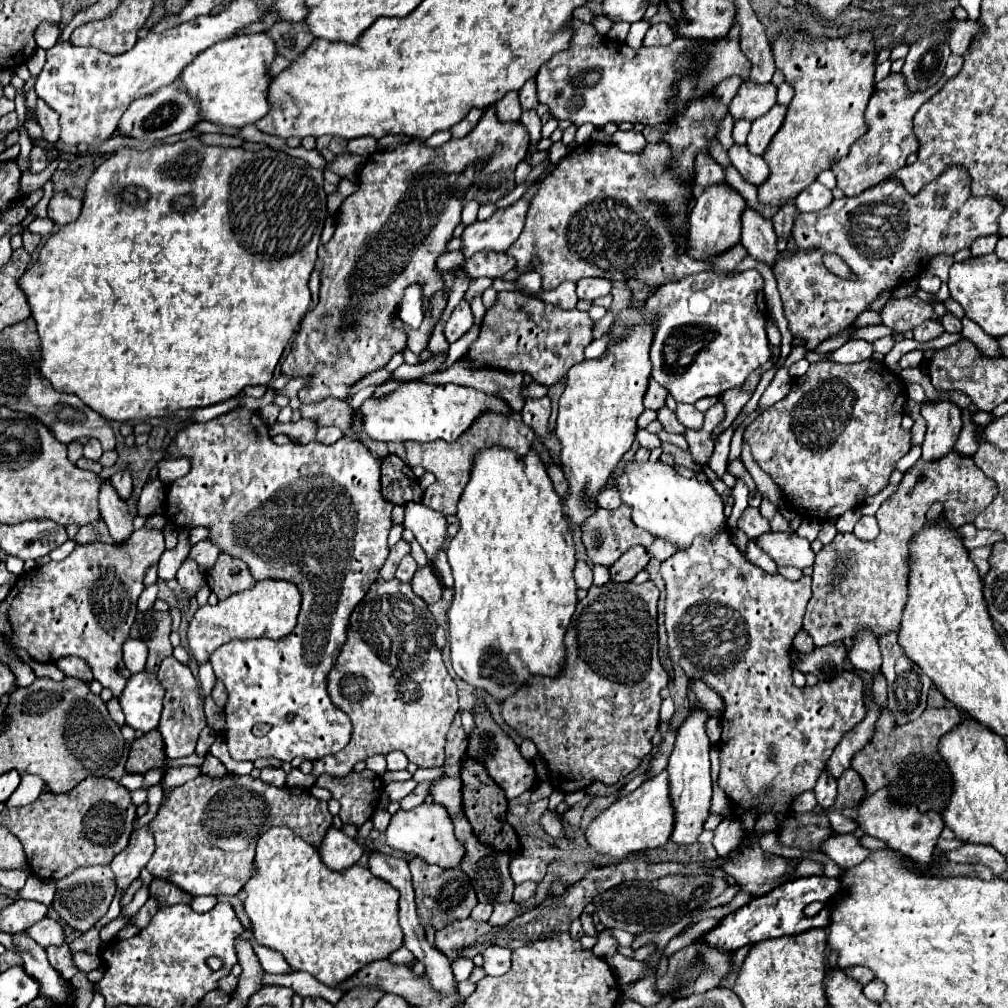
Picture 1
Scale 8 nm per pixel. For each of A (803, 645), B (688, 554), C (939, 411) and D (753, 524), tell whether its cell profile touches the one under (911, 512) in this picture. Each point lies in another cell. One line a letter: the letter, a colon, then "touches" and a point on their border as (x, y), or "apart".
A: touches (809, 636)
B: touches (807, 603)
C: touches (937, 459)
D: apart

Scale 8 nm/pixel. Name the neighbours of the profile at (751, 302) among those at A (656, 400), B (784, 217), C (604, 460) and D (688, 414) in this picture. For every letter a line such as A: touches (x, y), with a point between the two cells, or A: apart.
A: touches (660, 385)
B: apart
C: touches (650, 347)
D: touches (686, 403)

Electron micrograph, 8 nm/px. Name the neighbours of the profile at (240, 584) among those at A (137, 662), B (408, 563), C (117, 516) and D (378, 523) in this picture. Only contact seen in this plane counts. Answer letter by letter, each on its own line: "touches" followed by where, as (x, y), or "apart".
A: apart
B: apart
C: apart
D: touches (243, 562)

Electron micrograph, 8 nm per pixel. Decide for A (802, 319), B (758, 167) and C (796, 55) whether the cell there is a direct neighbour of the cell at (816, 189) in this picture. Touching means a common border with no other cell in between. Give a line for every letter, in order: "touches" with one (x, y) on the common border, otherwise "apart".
A: touches (811, 211)
B: apart
C: touches (803, 189)

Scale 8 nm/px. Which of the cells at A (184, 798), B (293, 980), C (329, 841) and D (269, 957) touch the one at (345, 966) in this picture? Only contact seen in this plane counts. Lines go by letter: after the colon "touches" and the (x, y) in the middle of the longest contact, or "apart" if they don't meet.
A: touches (268, 830)
B: touches (317, 978)
C: touches (330, 868)
D: touches (277, 952)

